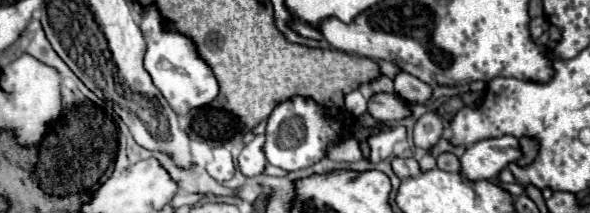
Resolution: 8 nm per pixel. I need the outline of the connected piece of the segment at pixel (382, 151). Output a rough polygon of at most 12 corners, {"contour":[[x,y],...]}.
{"contour":[[392,129],[368,139],[370,161],[380,163],[406,139],[406,129]]}

